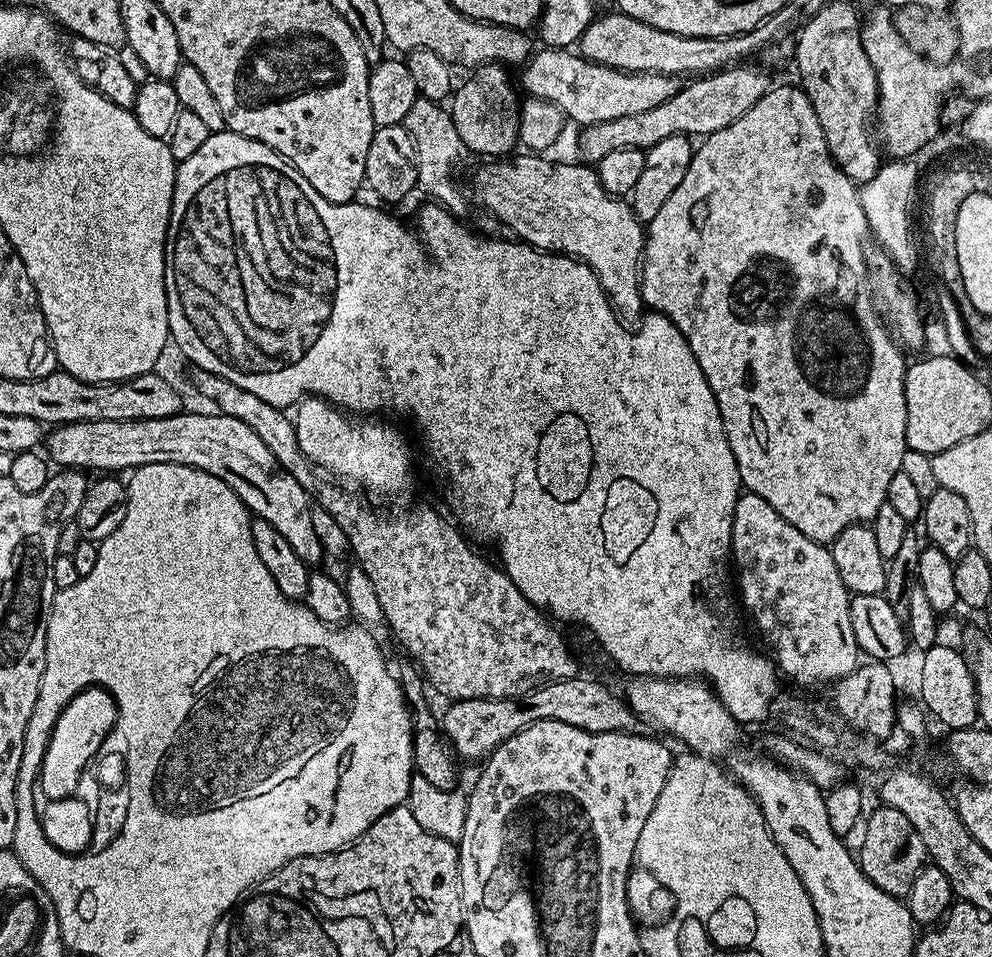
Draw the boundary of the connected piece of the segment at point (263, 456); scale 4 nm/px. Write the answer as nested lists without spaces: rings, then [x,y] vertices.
[[[181,410],[173,416],[166,418],[150,418],[149,420],[82,420],[73,424],[61,424],[53,427],[47,433],[46,444],[48,452],[46,456],[53,465],[63,466],[68,470],[89,470],[93,468],[96,474],[120,474],[123,468],[135,470],[147,464],[181,464],[198,470],[206,470],[206,474],[214,474],[214,478],[222,478],[234,494],[248,508],[257,519],[270,522],[280,534],[294,546],[294,554],[302,558],[305,564],[316,566],[319,560],[325,559],[322,542],[318,542],[318,534],[314,534],[314,518],[312,517],[313,501],[310,494],[285,470],[270,454],[270,446],[258,438],[246,422],[242,422],[233,416],[225,416],[215,410],[209,412],[187,412]]]

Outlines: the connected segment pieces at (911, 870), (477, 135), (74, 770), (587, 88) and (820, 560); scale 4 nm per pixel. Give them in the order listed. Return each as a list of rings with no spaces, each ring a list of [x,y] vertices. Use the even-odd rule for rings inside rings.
[[[887,806],[879,807],[867,817],[869,820],[864,830],[860,852],[858,851],[858,863],[863,873],[880,890],[892,897],[905,899],[917,874],[926,864],[927,852],[906,814]]]
[[[482,64],[464,85],[455,89],[450,100],[452,125],[458,130],[465,149],[476,152],[504,152],[518,140],[520,105],[516,88],[508,77],[509,69],[499,64]]]
[[[99,686],[84,688],[76,695],[58,718],[51,734],[43,766],[40,768],[38,788],[45,799],[58,800],[77,793],[77,786],[87,766],[97,757],[110,727],[118,720],[118,709],[112,693]]]
[[[547,46],[533,51],[528,63],[523,65],[522,72],[524,72],[524,88],[528,91],[529,97],[554,102],[554,106],[562,109],[571,123],[573,120],[574,123],[580,124],[579,126],[614,122],[614,118],[646,114],[646,110],[654,110],[662,106],[662,102],[674,98],[674,94],[682,87],[682,80],[679,76],[667,76],[657,72],[623,72],[610,66],[593,64],[591,60],[584,59],[575,51]]]
[[[747,490],[741,491],[738,502],[734,506],[734,526],[732,527],[732,560],[734,561],[734,572],[740,575],[740,584],[738,580],[738,596],[744,599],[744,608],[752,615],[752,620],[756,623],[758,631],[764,635],[766,643],[772,647],[770,651],[771,659],[774,661],[777,669],[781,673],[784,672],[796,684],[801,684],[804,688],[812,688],[815,684],[828,684],[841,680],[844,676],[849,676],[855,672],[862,660],[862,653],[858,642],[855,641],[853,627],[850,622],[850,593],[842,582],[842,577],[838,574],[838,566],[834,566],[834,558],[831,551],[821,541],[806,538],[806,534],[802,534],[802,530],[798,530],[794,526],[790,526],[790,522],[786,522],[786,518],[782,518],[782,514],[778,514],[778,510],[774,510],[774,506],[770,506],[770,502],[766,502],[766,498],[762,498],[758,494]]]

